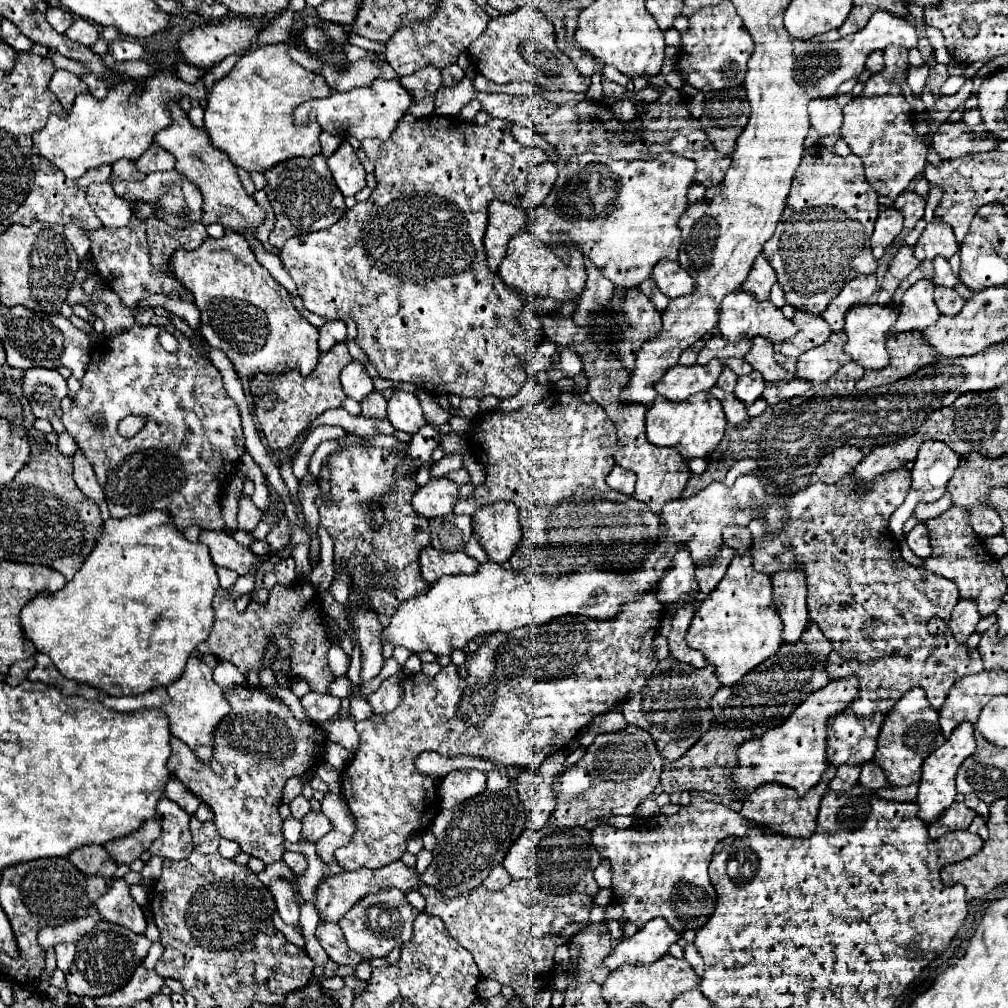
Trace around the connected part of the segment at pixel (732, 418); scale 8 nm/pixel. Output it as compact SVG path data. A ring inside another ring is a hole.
M713 387L709 393L713 397L719 397L721 405L725 409L725 417L733 427L741 427L741 425L747 425L751 421L751 417L747 415L747 407L733 393L725 393L719 387Z

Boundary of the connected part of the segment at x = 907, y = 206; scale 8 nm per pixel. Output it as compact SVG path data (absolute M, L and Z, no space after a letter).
M905 191L901 193L897 199L895 199L895 209L901 211L901 215L905 217L905 227L907 229L913 229L915 223L923 217L923 211L925 211L925 203L927 199L917 195L915 191Z

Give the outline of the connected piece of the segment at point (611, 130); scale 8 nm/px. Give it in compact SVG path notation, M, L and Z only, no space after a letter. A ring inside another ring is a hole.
M651 77L649 85L663 87L663 95L651 105L649 111L637 113L625 125L617 121L611 109L595 101L555 105L541 97L517 97L505 93L477 93L477 99L481 101L485 113L537 131L563 157L573 157L585 151L597 155L609 155L609 157L641 157L645 153L659 155L663 151L673 151L697 161L697 175L695 175L697 183L711 187L723 181L725 171L731 165L731 157L721 155L713 149L711 141L701 129L701 123L695 117L691 117L691 113L687 111L685 97L677 89L669 87L663 77Z

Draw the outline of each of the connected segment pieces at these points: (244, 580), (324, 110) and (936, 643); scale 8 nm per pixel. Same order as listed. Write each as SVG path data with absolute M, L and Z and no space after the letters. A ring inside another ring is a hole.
M243 575L243 577L239 577L239 579L235 581L235 585L229 589L231 599L239 599L241 595L251 593L251 591L253 591L253 581L255 581L253 575Z
M377 79L369 87L355 87L345 93L333 91L325 99L309 99L295 109L293 117L297 125L305 125L309 119L315 119L323 127L323 131L329 131L345 139L347 137L355 137L359 141L365 137L387 139L395 131L397 123L401 121L401 117L409 107L411 107L411 93L407 93L407 89L399 85L399 81Z
M897 469L893 473L885 473L877 477L877 481L865 489L857 489L851 475L843 477L835 485L825 485L821 481L813 481L799 493L793 493L785 499L787 523L775 531L767 533L763 527L755 527L755 519L749 523L753 535L753 567L761 573L773 575L781 569L791 569L791 563L799 563L805 567L807 575L807 607L809 619L817 623L823 635L831 641L833 653L841 653L843 661L835 665L843 665L841 675L857 673L859 675L859 695L857 699L843 711L837 713L829 725L827 733L827 759L839 767L843 763L865 763L873 759L877 749L877 739L881 725L885 721L887 709L891 705L879 705L885 699L899 699L911 687L919 685L927 693L929 703L935 709L941 709L951 685L965 677L983 671L983 659L977 651L969 651L965 643L955 641L953 633L947 635L929 635L927 621L931 617L951 619L951 611L959 601L959 589L955 583L939 577L937 573L927 573L921 567L909 565L901 559L899 543L891 537L887 525L891 513L905 501L907 491L911 487L911 475L907 469Z

